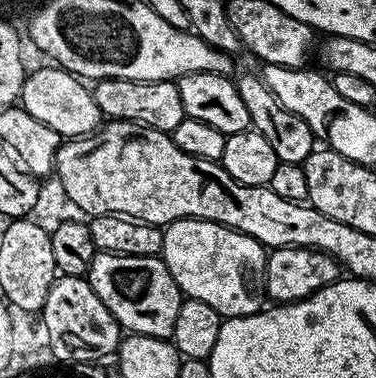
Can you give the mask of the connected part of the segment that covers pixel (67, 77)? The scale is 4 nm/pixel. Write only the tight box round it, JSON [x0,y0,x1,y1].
[21,65,101,140]

